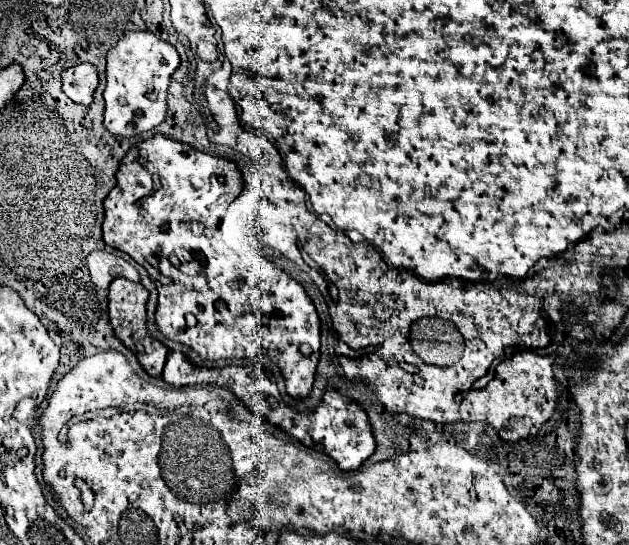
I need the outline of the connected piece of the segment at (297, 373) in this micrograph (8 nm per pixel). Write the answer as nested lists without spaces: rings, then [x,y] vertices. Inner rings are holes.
[[[157,133],[129,149],[115,177],[117,185],[111,189],[111,195],[105,197],[103,237],[107,245],[131,255],[143,267],[149,267],[145,261],[147,255],[159,257],[159,273],[173,279],[171,285],[157,283],[159,305],[155,319],[159,331],[167,339],[195,349],[203,359],[269,355],[285,377],[287,393],[291,397],[307,397],[319,361],[319,317],[305,289],[277,267],[277,261],[289,261],[289,257],[267,247],[265,241],[255,235],[247,235],[247,245],[223,237],[223,217],[243,191],[243,179],[237,165]],[[301,343],[311,345],[309,355],[301,353]]]

